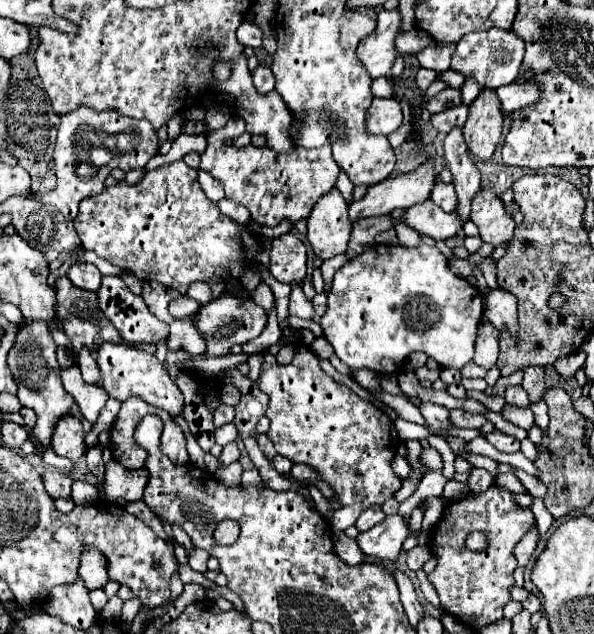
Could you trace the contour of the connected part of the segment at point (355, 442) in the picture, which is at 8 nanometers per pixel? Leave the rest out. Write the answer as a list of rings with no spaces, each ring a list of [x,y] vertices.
[[[297,345],[297,355],[289,365],[277,365],[275,357],[267,351],[257,383],[261,391],[269,395],[267,417],[271,419],[271,427],[267,431],[267,437],[273,441],[275,451],[287,457],[291,463],[309,465],[313,471],[317,471],[319,479],[335,491],[335,501],[339,503],[339,507],[333,513],[333,531],[345,531],[347,527],[355,525],[357,517],[365,509],[373,505],[383,505],[399,491],[401,479],[391,471],[391,461],[399,445],[393,421],[381,409],[355,395],[347,385],[341,385],[333,377],[329,377],[319,367],[319,359],[309,347]]]

